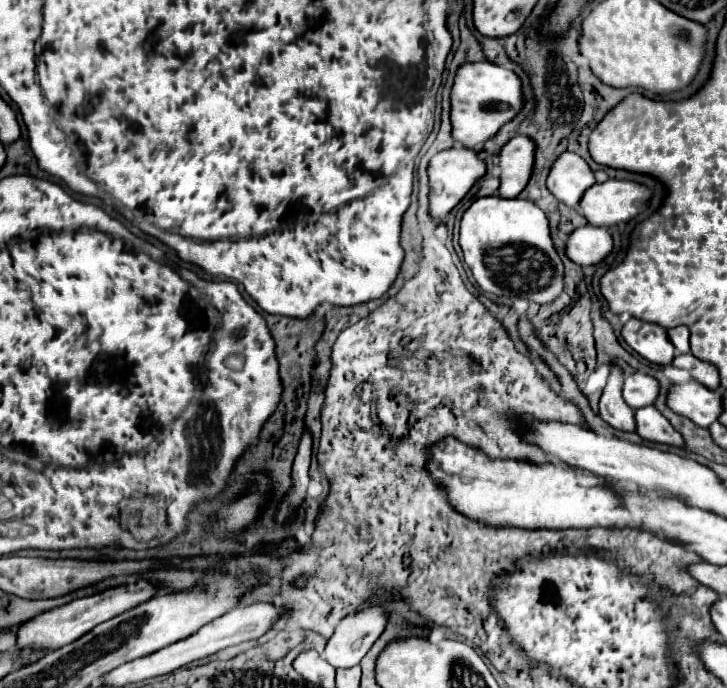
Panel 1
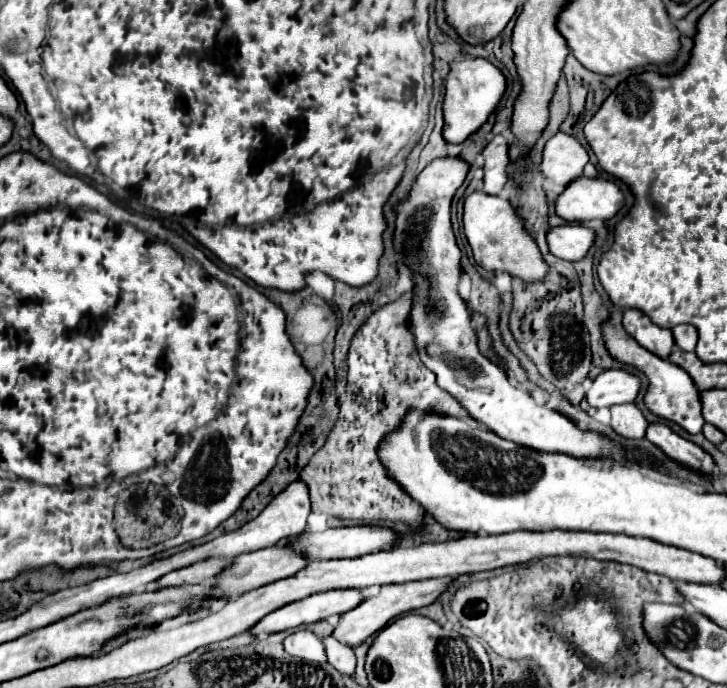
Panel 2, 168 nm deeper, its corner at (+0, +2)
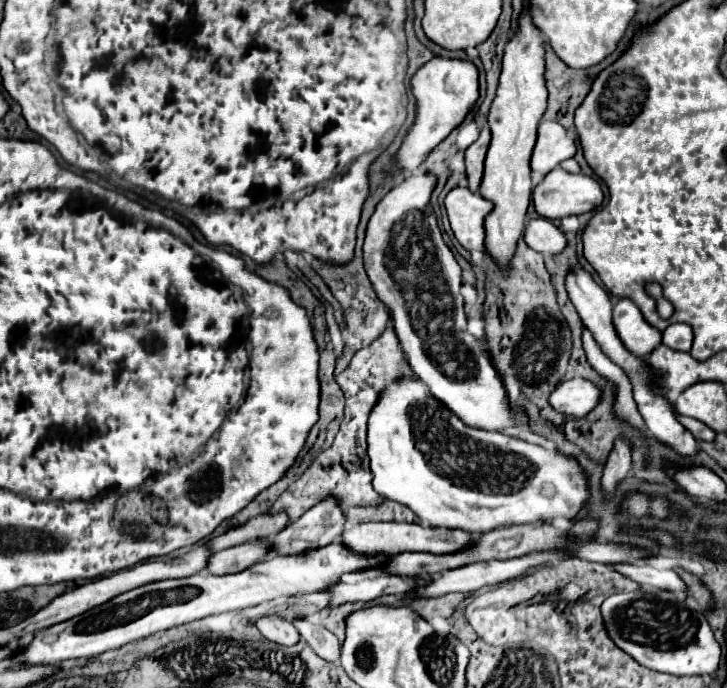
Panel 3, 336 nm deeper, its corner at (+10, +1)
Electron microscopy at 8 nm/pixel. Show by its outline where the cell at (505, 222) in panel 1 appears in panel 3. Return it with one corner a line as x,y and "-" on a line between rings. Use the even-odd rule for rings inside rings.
454,187
444,199
444,207
458,243
468,251
484,251
484,217
492,203
466,187

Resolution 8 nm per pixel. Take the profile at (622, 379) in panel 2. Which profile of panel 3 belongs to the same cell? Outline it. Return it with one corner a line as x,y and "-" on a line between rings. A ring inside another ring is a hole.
574,377
570,381
562,381
550,393
548,403
558,413
584,417
598,405
598,399
600,399
600,389
594,383
582,377

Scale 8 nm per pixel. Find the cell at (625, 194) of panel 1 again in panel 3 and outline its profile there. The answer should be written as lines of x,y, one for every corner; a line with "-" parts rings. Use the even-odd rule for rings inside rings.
560,167
550,171
550,175
546,175
532,191
532,201
536,205
536,211
540,217
546,217
546,219
562,219
568,215
588,213
594,207
598,207
602,203
602,199
604,199
604,195
602,195
598,181
594,181
592,177
580,175
580,173
578,175
568,173

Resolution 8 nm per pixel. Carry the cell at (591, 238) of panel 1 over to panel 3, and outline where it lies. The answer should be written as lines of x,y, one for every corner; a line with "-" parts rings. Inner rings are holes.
536,217
524,229
524,241
528,247
542,255
556,255
566,247
564,233
548,219

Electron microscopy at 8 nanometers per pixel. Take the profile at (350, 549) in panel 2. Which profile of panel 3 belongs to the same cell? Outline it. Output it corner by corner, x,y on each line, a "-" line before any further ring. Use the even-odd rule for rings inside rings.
364,523
364,525
356,525
348,531
342,533
342,543
346,543
346,547
350,547
352,551
358,551
360,555
376,555
376,553
384,553
384,555
398,555
402,551
398,549
408,549
408,551
426,551
432,555
446,555
450,551
462,551
462,547
468,547
470,543
474,543
476,535
466,533
462,529
448,529
448,527
422,527
416,523

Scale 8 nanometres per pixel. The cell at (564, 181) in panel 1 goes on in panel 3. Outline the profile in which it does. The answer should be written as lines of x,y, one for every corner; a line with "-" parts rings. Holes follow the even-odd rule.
542,121
538,125
538,141
530,157
531,175
533,171
542,175
550,173
554,167
560,165
560,161
574,157
574,153
574,135
570,135
560,123

